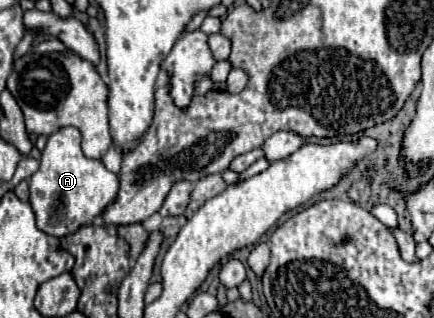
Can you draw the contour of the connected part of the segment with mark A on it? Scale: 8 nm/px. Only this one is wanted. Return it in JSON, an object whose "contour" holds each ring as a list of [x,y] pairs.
{"contour":[[[63,127],[53,133],[41,153],[41,165],[29,183],[29,203],[37,215],[37,227],[53,237],[75,233],[83,225],[91,225],[119,193],[119,177],[101,161],[87,159],[81,151],[81,133],[75,127]]]}

